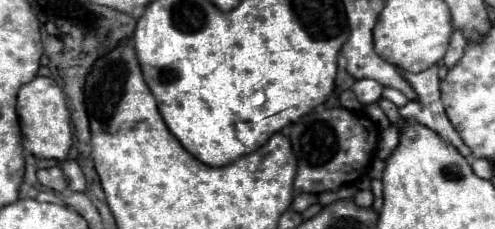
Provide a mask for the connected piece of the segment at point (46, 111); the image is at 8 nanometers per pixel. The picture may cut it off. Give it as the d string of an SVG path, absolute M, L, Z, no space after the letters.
M38 75L30 83L22 85L22 89L18 93L16 111L20 117L20 125L22 125L24 149L28 149L38 159L64 161L68 157L68 151L72 147L70 111L66 107L66 97L54 79Z

